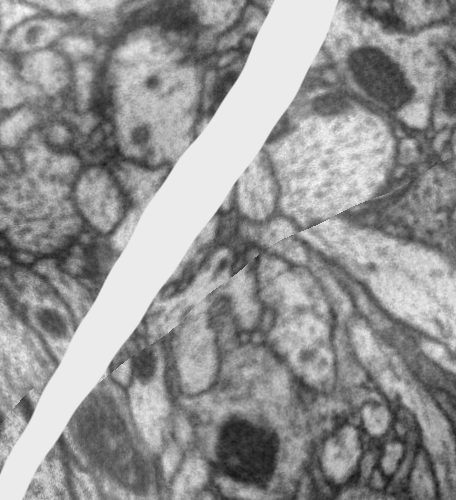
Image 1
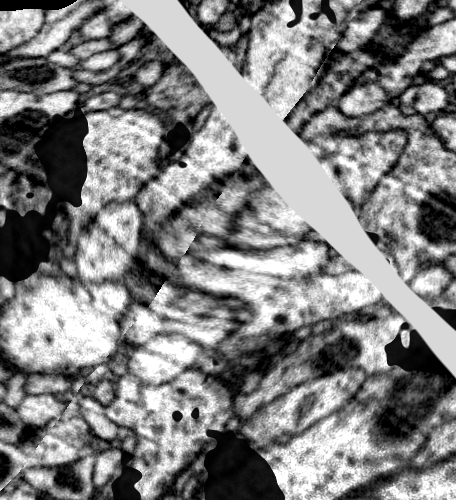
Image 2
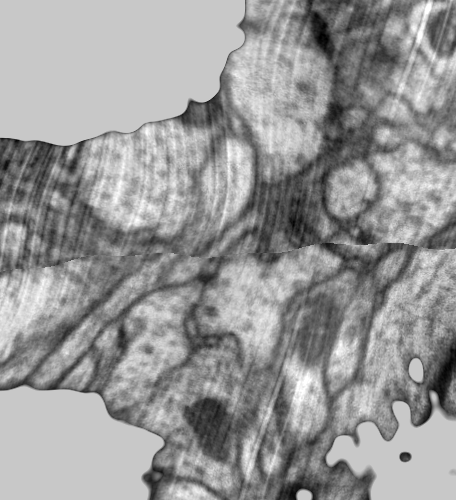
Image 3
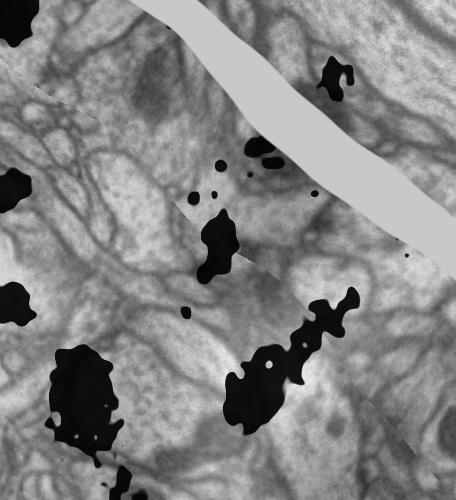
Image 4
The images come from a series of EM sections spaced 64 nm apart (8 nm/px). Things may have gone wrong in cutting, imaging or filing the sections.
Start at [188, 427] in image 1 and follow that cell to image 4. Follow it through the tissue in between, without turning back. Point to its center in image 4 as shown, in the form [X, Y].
[215, 98]

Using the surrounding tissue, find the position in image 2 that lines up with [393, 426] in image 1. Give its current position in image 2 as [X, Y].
[438, 82]

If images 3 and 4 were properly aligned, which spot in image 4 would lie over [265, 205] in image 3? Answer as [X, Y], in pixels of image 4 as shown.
[233, 325]

